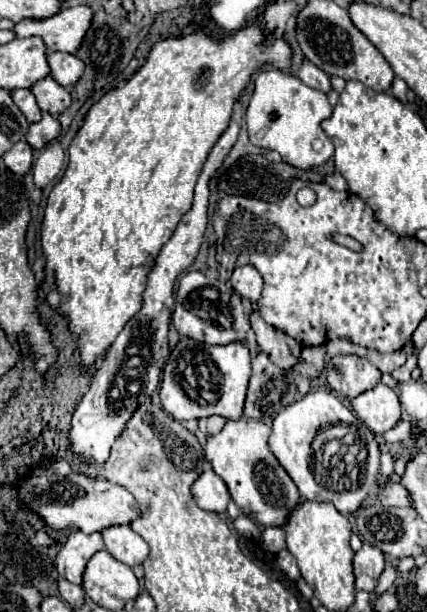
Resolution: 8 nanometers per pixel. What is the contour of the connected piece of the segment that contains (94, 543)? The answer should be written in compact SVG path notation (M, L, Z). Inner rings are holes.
M74 531L56 557L58 573L64 575L70 583L82 585L82 573L88 559L102 549L104 549L104 541L100 533L86 535L82 531Z

